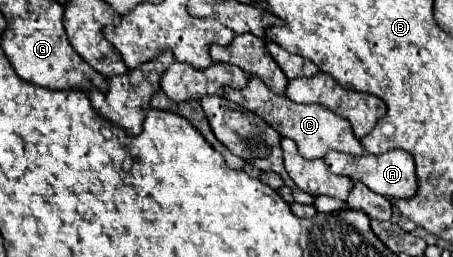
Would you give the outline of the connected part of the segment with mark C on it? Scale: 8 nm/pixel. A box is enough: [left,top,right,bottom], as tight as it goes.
[224,76,364,160]

